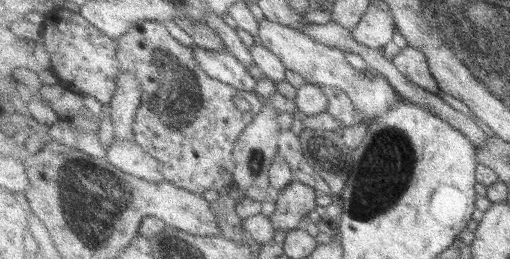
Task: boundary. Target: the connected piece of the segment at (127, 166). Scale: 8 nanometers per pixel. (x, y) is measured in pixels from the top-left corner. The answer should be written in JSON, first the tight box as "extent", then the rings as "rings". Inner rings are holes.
{"extent":[106,137,164,182],"rings":[[[114,137],[109,145],[106,160],[114,167],[134,177],[153,182],[164,181],[161,164],[149,155],[135,140],[119,140]]]}

